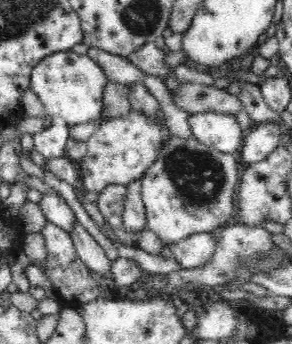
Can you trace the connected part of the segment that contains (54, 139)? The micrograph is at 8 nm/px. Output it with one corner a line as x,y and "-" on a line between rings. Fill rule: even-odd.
55,117
51,126
40,133
32,134
33,146
44,158
60,158
67,154
68,122
62,117

